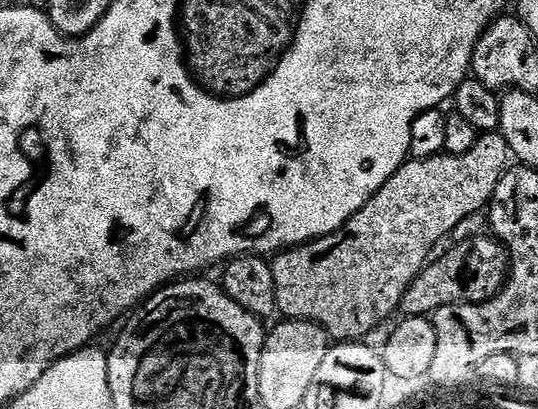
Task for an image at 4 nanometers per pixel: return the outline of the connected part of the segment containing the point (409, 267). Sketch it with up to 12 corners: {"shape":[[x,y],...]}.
{"shape":[[507,142],[408,158],[270,260],[278,314],[366,340],[490,204]]}

